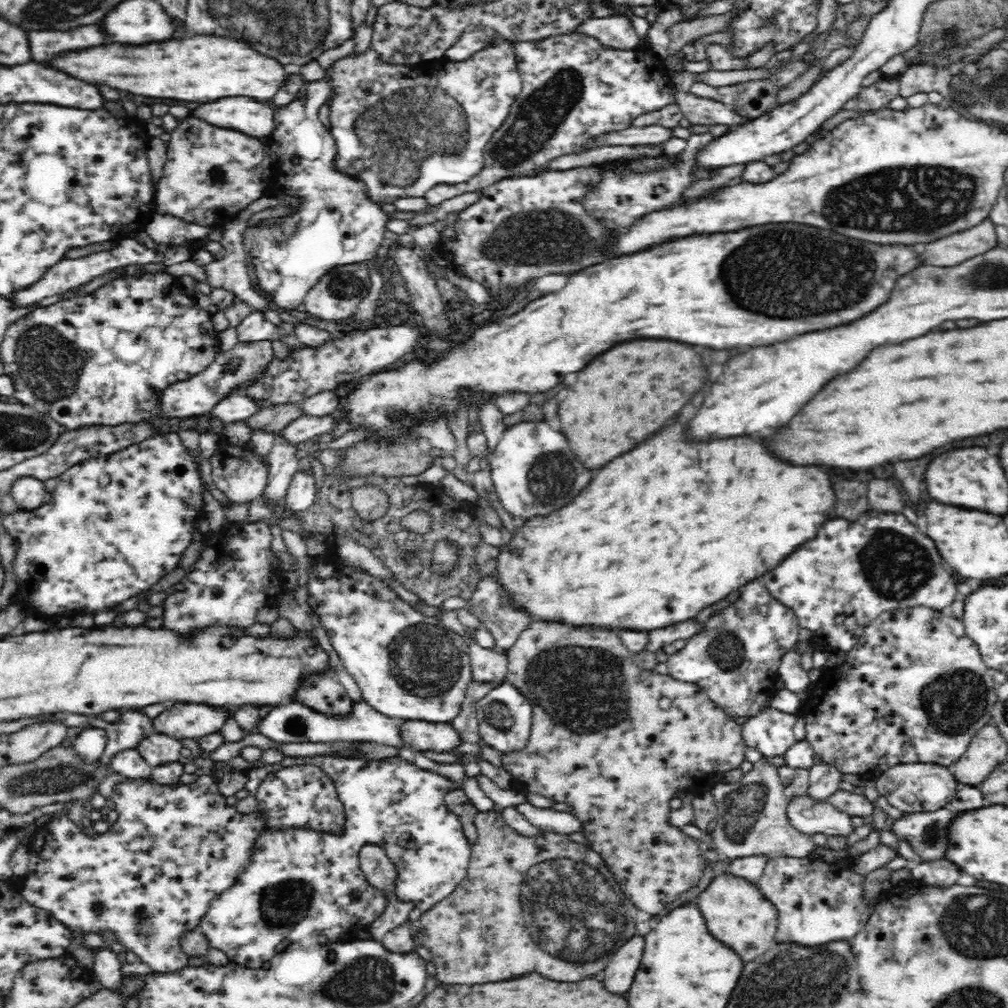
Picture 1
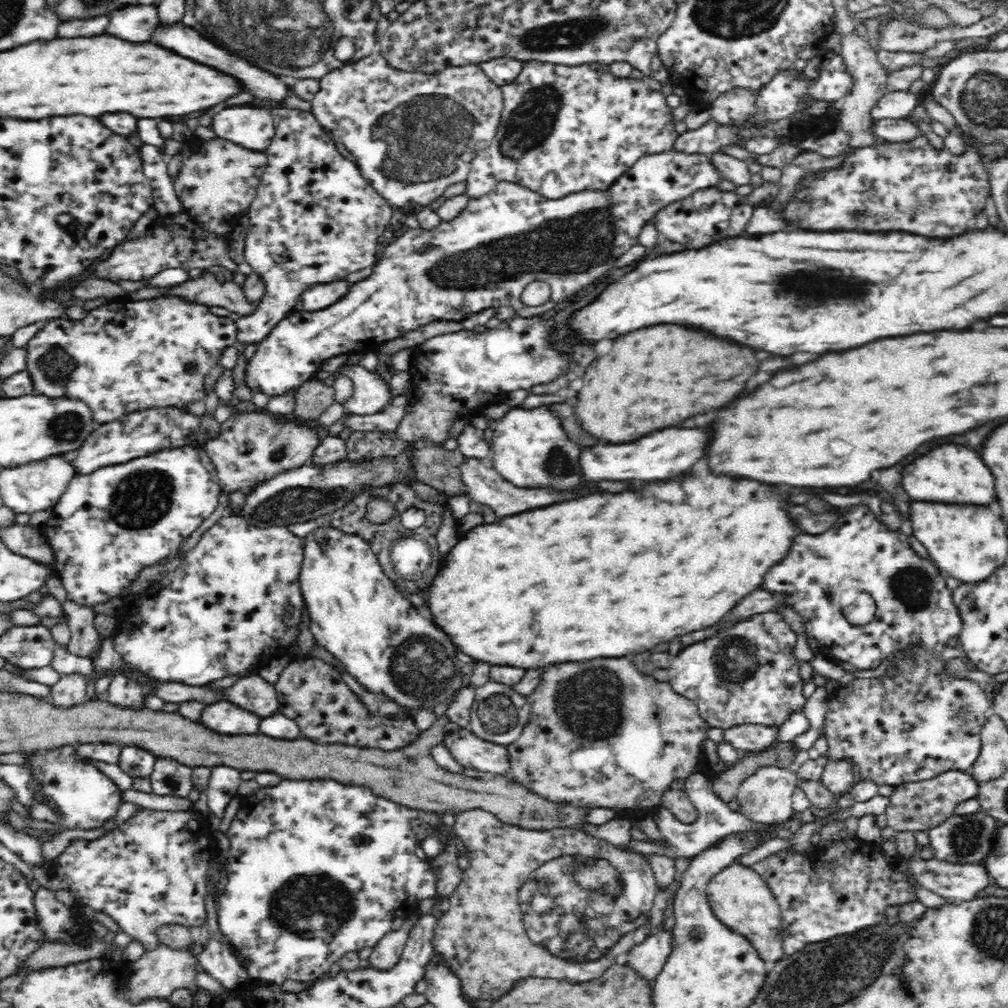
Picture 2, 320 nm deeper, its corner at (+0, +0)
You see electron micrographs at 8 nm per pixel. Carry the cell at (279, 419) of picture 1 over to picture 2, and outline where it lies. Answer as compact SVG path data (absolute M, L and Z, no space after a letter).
M310 380L303 382L295 391L294 422L318 418L331 404L334 404L333 387L326 386L324 382Z

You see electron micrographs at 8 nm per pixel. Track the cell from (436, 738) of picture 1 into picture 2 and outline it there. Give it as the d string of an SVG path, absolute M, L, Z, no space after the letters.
M450 721L443 727L441 744L448 748L454 760L465 766L468 772L478 770L506 775L509 759L505 746L481 739L467 728Z

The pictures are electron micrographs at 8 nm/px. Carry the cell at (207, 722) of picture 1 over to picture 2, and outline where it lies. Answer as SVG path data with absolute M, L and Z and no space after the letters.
M220 699L206 705L200 714L200 724L222 734L256 734L259 732L257 714L236 706L235 702Z

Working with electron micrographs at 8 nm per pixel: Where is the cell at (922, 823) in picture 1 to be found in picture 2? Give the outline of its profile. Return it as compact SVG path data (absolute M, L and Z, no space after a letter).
M954 814L948 820L927 830L929 838L927 846L932 850L934 858L938 860L952 864L974 864L990 854L990 836L994 826L996 826L996 820L992 820L986 814Z

